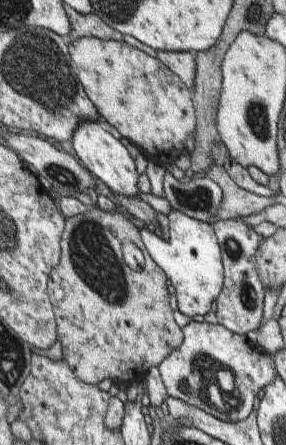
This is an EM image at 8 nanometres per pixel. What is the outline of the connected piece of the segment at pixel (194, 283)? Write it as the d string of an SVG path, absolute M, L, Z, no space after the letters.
M172 209L168 218L168 241L148 229L141 228L142 243L151 259L164 272L177 292L178 312L188 316L203 316L210 311L212 300L218 296L223 285L221 252L211 225L207 221L190 218Z

